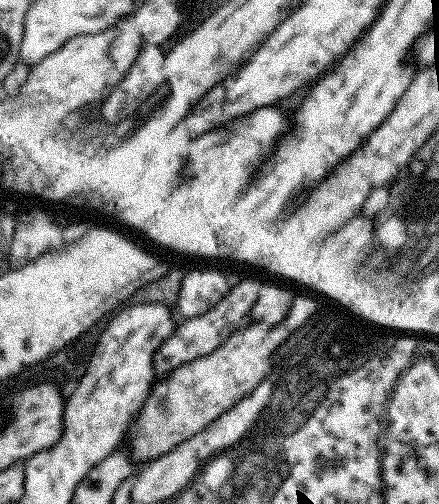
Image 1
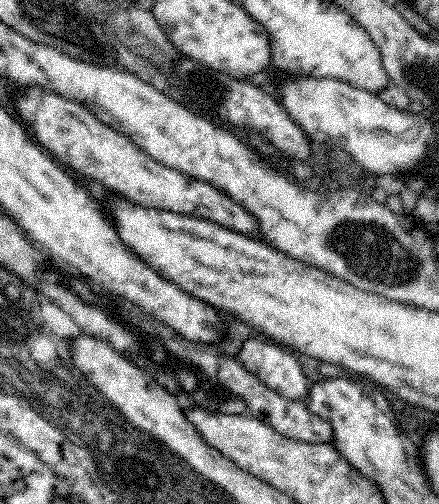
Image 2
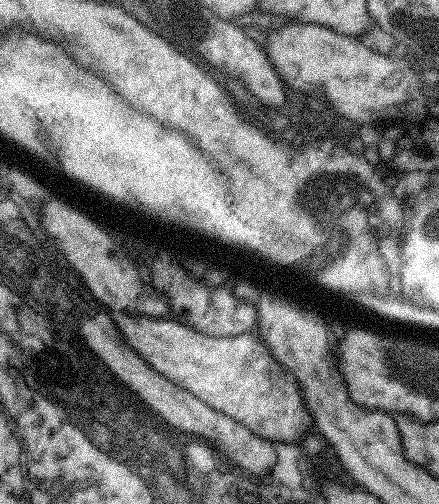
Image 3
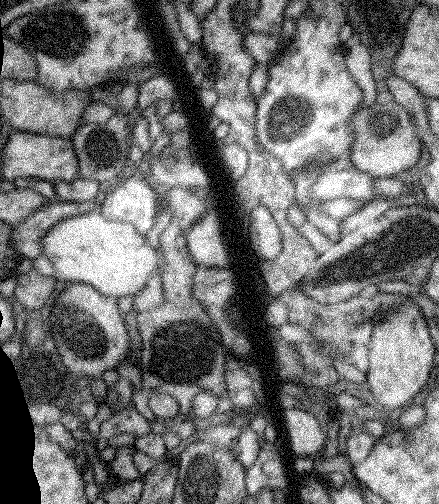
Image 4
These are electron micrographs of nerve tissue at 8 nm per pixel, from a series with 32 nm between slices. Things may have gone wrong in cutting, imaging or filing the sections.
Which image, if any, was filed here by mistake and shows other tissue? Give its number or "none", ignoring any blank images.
4

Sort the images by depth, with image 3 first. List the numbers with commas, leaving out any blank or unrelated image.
3, 2, 1

